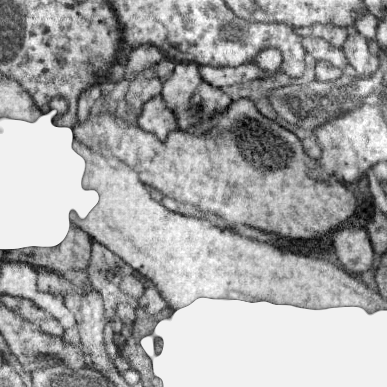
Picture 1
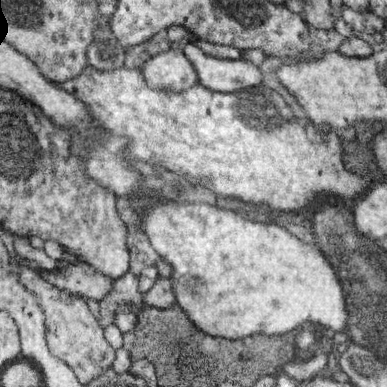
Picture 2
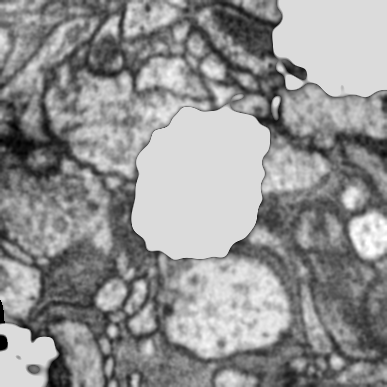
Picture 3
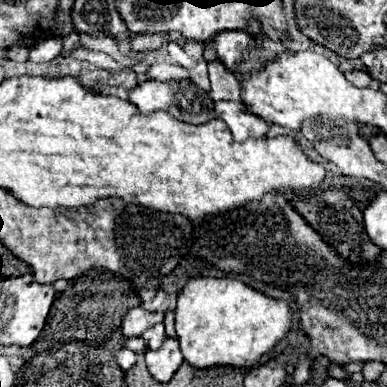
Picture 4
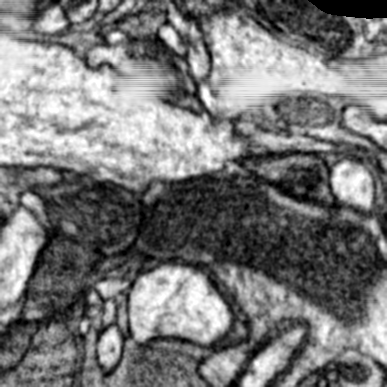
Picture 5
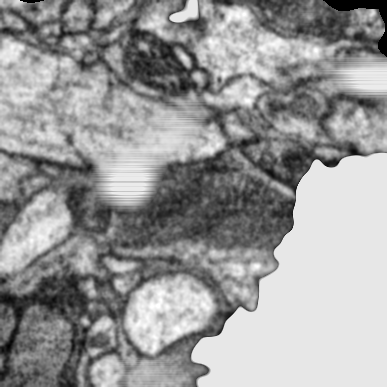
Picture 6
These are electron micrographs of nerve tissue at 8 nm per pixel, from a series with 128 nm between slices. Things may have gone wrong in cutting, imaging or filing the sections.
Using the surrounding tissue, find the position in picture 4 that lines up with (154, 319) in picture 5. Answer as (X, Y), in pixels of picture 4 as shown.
(204, 346)

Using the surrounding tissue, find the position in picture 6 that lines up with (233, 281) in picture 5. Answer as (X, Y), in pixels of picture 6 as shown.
(238, 281)

